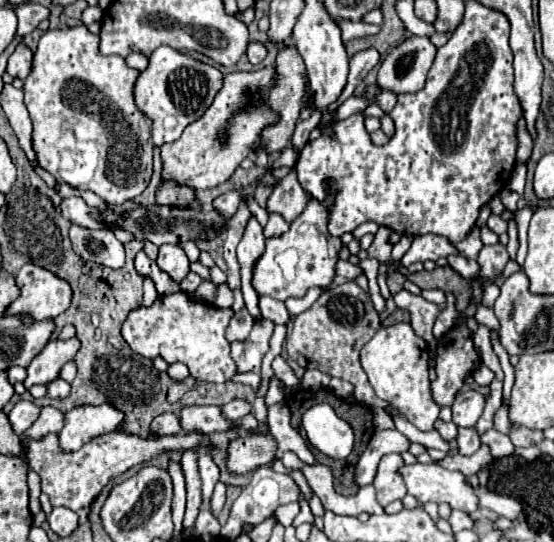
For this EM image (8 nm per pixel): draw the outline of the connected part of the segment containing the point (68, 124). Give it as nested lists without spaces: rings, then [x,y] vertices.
[[[85,24],[67,28],[67,30],[47,30],[47,34],[43,34],[39,40],[39,48],[33,58],[33,70],[25,78],[25,86],[23,86],[25,106],[27,106],[27,110],[31,114],[31,122],[33,122],[33,148],[37,152],[39,166],[45,168],[49,174],[53,174],[57,178],[57,182],[67,184],[71,188],[92,191],[102,196],[107,204],[121,206],[128,200],[135,200],[147,188],[147,184],[151,180],[153,150],[155,150],[155,146],[151,142],[151,122],[149,122],[149,118],[145,118],[145,114],[141,114],[141,110],[137,110],[135,100],[133,100],[133,82],[137,82],[137,74],[139,74],[139,70],[129,68],[123,56],[103,56],[99,52],[99,36],[91,34]]]

